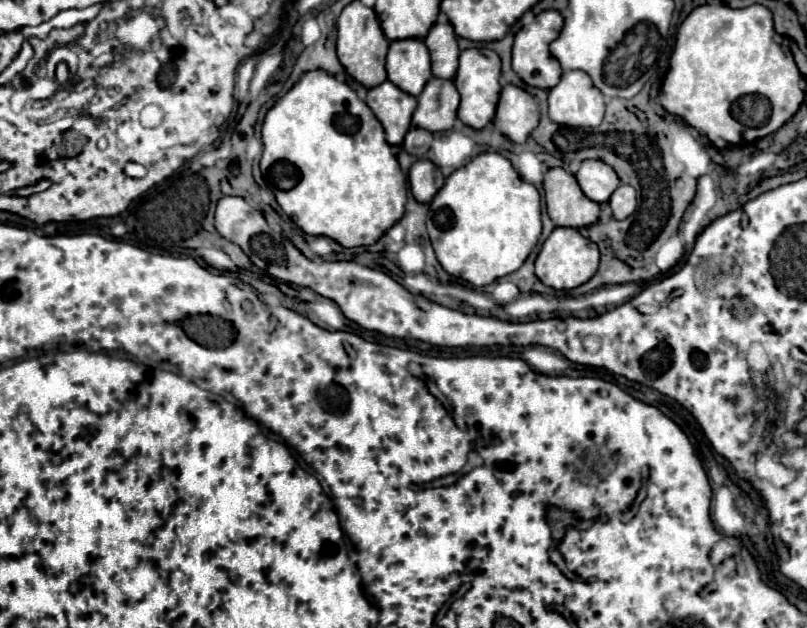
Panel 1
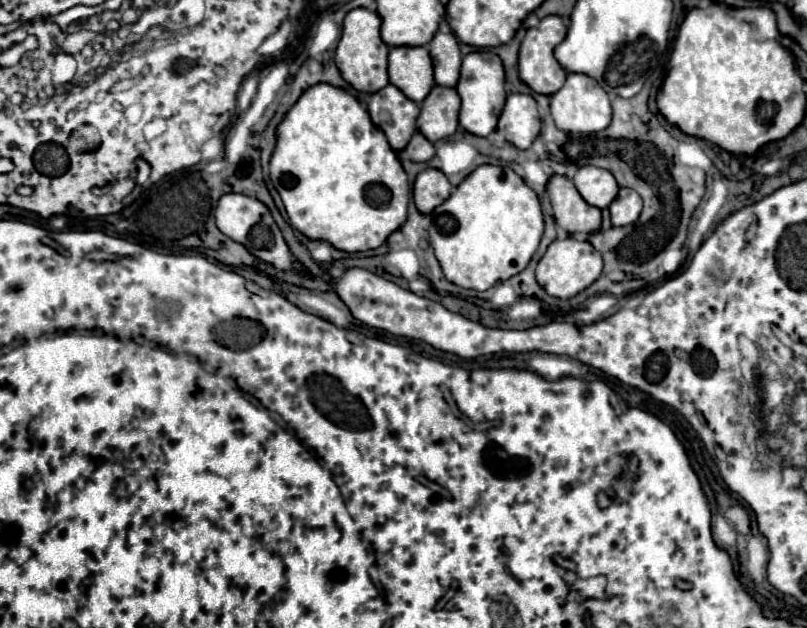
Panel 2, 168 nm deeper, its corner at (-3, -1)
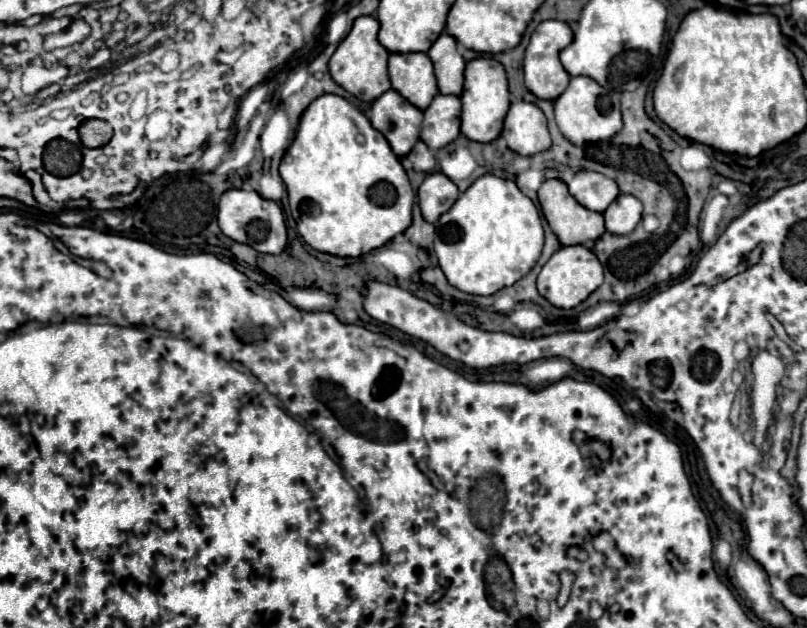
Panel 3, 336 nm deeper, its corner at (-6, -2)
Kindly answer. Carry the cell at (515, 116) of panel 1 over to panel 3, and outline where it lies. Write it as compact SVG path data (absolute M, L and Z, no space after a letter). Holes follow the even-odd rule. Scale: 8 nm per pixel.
M531 102L511 104L501 136L507 140L507 146L521 156L533 156L551 146L547 118Z

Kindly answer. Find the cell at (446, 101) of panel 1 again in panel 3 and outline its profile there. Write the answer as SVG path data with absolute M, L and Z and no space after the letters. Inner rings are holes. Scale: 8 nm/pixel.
M439 94L425 110L421 140L427 142L431 150L439 150L451 144L459 136L459 116L461 100L457 96Z

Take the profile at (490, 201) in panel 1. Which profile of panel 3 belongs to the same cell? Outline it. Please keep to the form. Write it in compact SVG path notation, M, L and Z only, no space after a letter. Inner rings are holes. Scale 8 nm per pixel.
M491 174L473 182L437 222L434 251L451 286L467 294L491 296L527 276L543 250L543 226L535 204L513 180Z

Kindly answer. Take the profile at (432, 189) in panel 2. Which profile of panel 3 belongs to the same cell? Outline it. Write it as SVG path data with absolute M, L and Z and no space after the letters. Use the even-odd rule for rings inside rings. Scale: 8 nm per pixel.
M441 172L429 174L419 186L417 194L419 194L419 206L423 212L423 218L431 224L437 222L439 216L445 214L459 198L457 186Z

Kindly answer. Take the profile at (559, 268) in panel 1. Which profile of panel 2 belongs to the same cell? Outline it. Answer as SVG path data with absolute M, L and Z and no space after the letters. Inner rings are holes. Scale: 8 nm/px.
M574 237L556 239L550 243L548 251L540 259L536 267L536 281L544 287L544 291L558 299L570 299L588 285L592 285L602 273L602 255L592 249L588 241L576 241Z

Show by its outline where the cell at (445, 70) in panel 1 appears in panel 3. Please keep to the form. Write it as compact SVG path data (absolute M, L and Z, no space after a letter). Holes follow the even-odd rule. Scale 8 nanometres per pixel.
M441 34L429 50L429 58L435 66L435 76L441 94L461 96L465 60L457 52L457 42L449 34Z

